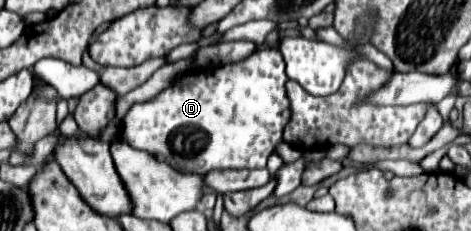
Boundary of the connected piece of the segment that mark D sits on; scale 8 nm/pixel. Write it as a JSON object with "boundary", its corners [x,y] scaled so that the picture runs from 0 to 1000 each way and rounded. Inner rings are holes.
{"boundary":[[[554,216],[499,277],[406,294],[325,433],[295,442],[274,468],[261,511],[261,606],[291,649],[325,667],[338,701],[355,701],[372,736],[406,753],[486,727],[563,727],[567,684],[597,615],[601,554],[614,519],[614,433],[605,407],[609,346],[605,268],[592,216]]]}

